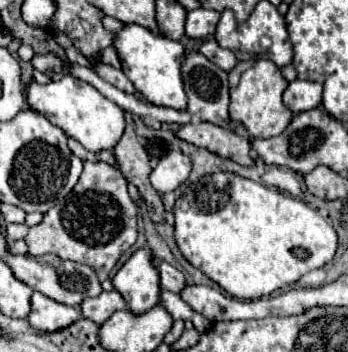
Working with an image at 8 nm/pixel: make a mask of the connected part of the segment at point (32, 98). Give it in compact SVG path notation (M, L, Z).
M70 73L62 75L58 81L48 81L44 85L30 81L26 89L26 103L30 109L44 115L52 125L60 127L68 137L82 143L88 151L112 149L124 133L124 109L108 101L90 83L76 79Z

